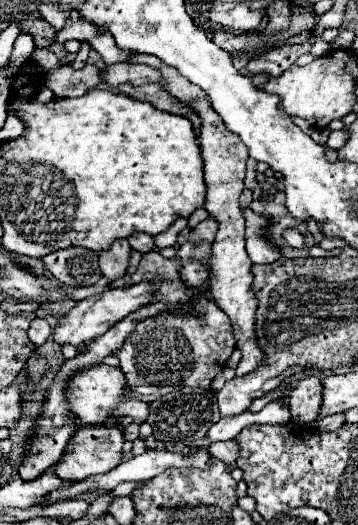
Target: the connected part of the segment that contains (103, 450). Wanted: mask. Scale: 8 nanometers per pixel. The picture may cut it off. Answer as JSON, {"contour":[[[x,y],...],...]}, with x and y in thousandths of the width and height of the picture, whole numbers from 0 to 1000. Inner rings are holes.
{"contour":[[[237,811],[221,815],[204,830],[209,853],[159,884],[159,907],[170,914],[237,914],[249,907],[293,903],[344,880],[344,827],[327,811]]]}

